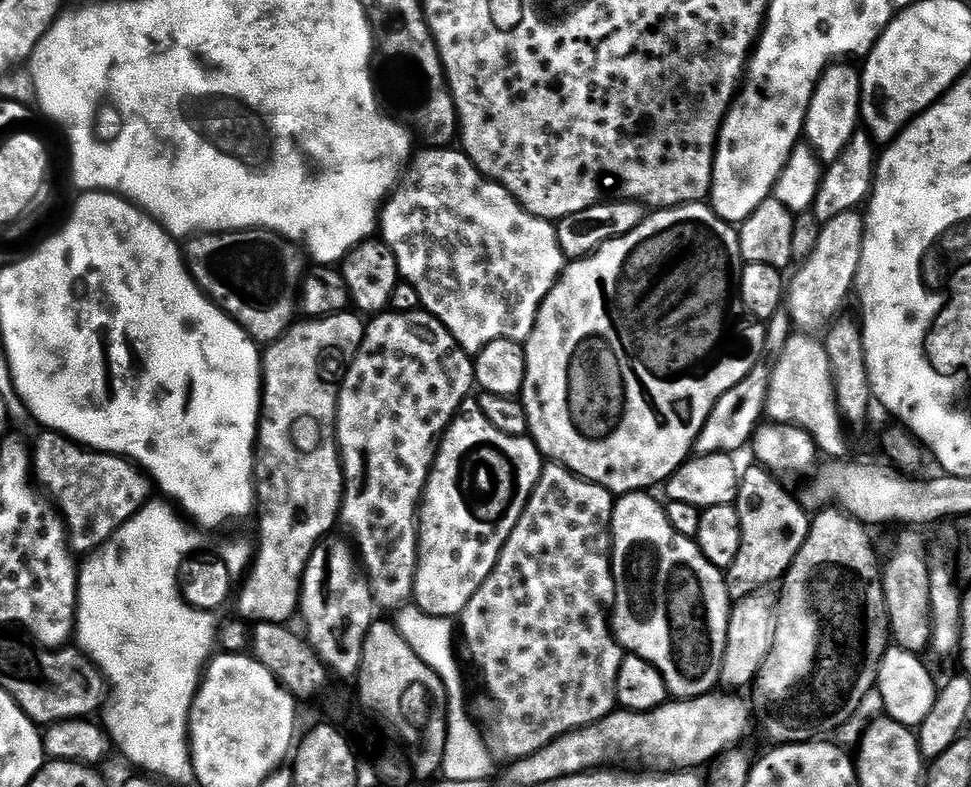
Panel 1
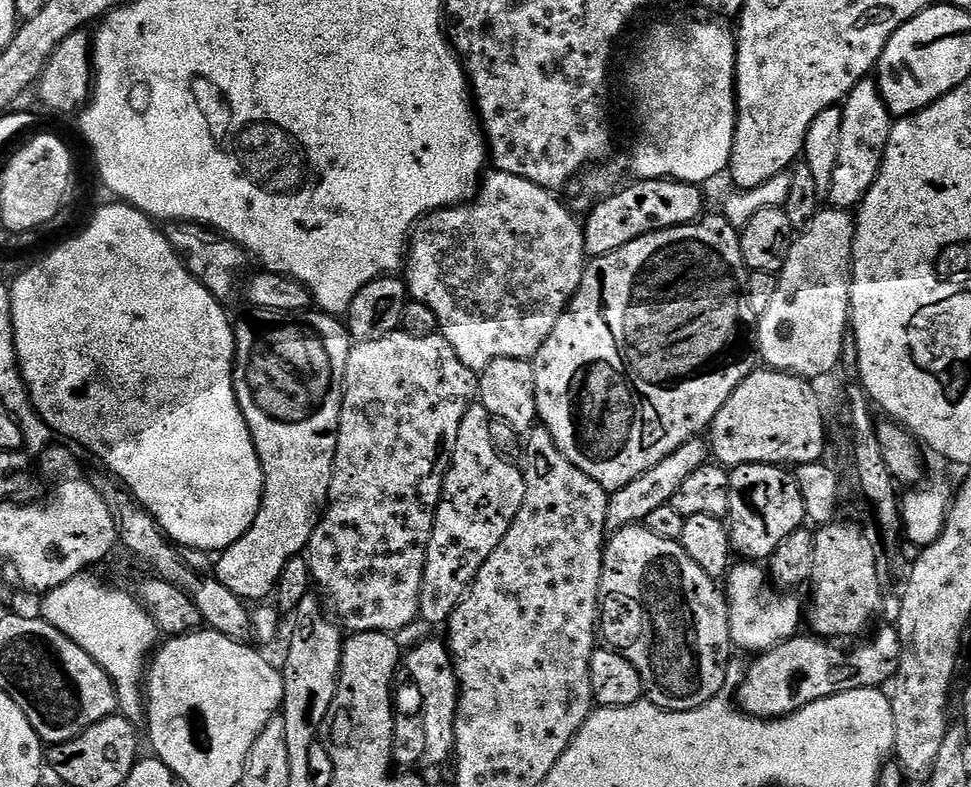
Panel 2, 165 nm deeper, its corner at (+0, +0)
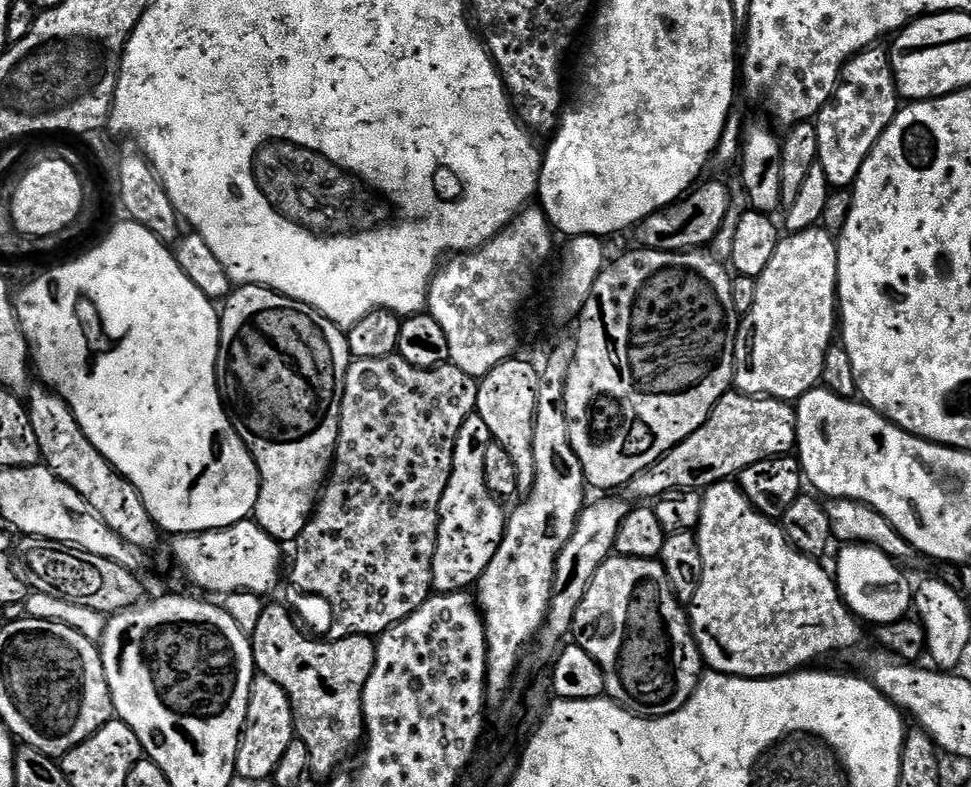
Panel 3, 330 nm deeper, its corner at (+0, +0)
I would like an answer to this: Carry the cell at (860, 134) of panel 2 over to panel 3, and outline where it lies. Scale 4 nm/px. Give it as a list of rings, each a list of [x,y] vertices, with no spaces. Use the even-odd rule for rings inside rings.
[[[880,46],[865,48],[845,64],[840,71],[840,83],[828,104],[816,113],[818,130],[818,163],[833,189],[851,189],[862,170],[862,162],[874,150],[878,138],[890,126],[898,111],[896,79],[892,73],[889,53]]]

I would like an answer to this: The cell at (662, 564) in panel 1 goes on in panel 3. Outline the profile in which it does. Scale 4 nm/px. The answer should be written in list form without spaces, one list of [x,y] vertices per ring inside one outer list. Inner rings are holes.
[[[609,556],[598,574],[590,582],[578,610],[574,614],[571,639],[598,662],[604,672],[604,690],[607,699],[613,700],[635,716],[655,718],[674,714],[694,694],[706,665],[700,656],[692,624],[685,605],[680,603],[672,589],[670,578],[659,559]]]

